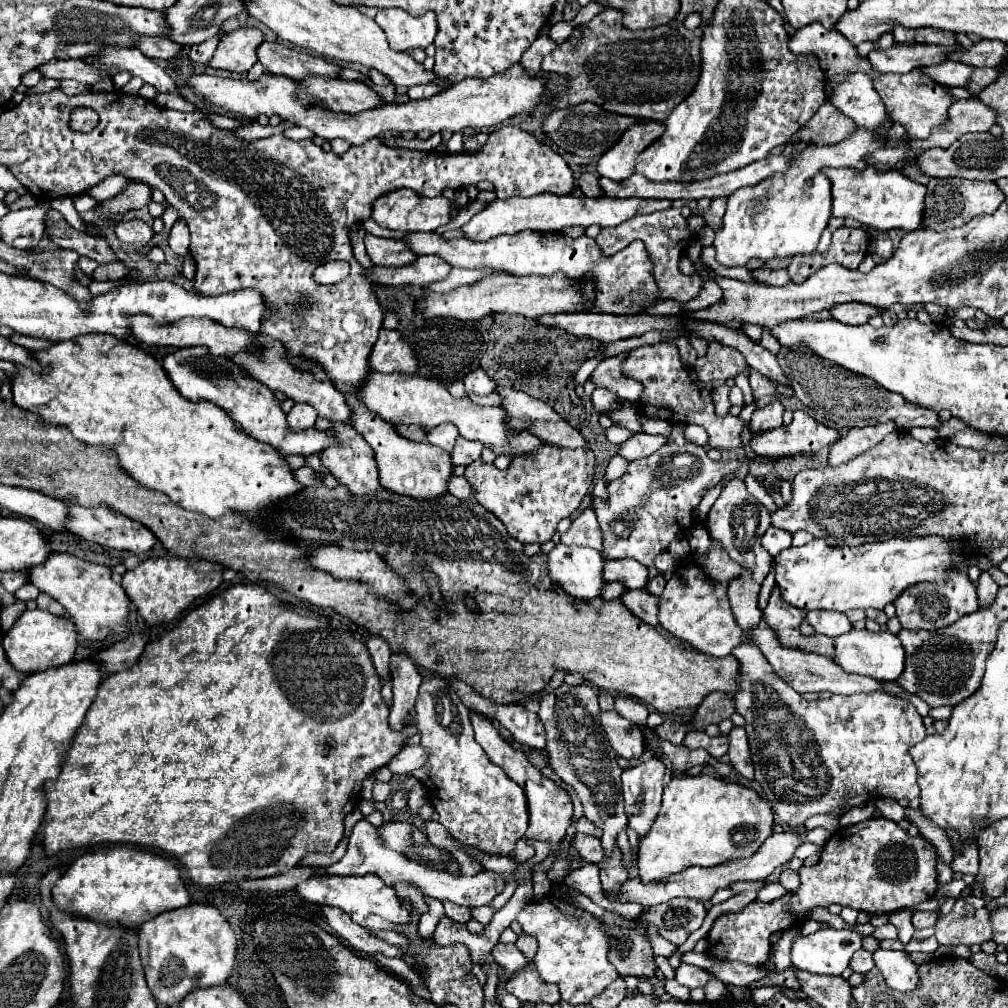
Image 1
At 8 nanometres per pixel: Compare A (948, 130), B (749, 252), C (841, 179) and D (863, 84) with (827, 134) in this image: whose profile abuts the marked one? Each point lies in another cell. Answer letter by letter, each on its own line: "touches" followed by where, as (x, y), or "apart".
A: apart
B: touches (838, 142)
C: apart
D: touches (843, 113)

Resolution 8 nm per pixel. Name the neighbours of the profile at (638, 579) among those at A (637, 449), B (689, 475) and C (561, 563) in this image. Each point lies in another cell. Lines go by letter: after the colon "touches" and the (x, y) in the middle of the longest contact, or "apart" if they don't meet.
A: apart
B: touches (628, 557)
C: touches (603, 571)

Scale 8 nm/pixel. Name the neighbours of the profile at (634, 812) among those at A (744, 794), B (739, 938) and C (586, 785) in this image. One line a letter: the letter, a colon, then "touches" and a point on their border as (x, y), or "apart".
A: touches (656, 815)
B: apart
C: touches (622, 798)

